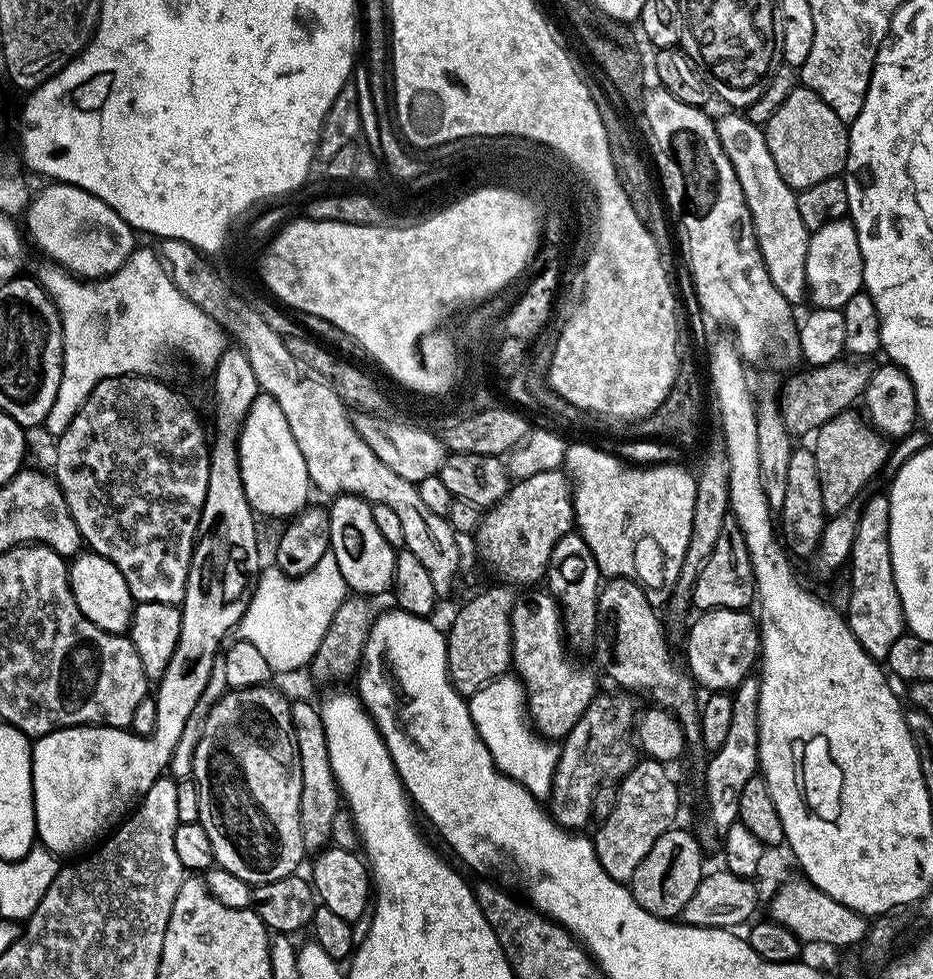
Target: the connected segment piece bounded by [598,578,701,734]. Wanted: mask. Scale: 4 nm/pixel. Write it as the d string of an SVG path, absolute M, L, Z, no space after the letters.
M612 578L601 587L598 599L598 608L612 619L612 661L608 664L608 672L616 684L621 684L621 689L631 693L645 692L652 699L653 705L659 706L672 713L680 721L685 733L692 734L697 731L698 721L701 716L701 705L696 704L698 685L692 679L687 667L683 663L676 664L672 657L672 648L668 645L668 636L664 633L664 624L660 621L657 609L648 601L644 589L635 580Z

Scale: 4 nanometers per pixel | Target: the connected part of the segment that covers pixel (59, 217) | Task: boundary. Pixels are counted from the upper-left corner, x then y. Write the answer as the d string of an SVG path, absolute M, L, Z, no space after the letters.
M52 182L45 192L40 192L27 205L28 217L24 224L28 227L28 236L36 248L41 248L53 264L59 264L65 271L72 273L80 280L103 280L112 276L129 260L138 247L137 233L117 214L102 198L82 190L77 184L62 184Z

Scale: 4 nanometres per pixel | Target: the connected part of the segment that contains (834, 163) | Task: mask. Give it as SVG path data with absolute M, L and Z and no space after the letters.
M793 88L786 102L782 102L768 123L763 125L763 130L766 146L770 146L770 155L774 157L774 166L778 166L778 174L782 174L782 178L794 190L815 186L818 182L826 182L826 178L834 178L843 173L848 162L848 128L845 121L840 120L838 114L834 114L834 110L830 110L830 106L826 106L826 102L822 102L822 98L818 98L818 94L809 88Z

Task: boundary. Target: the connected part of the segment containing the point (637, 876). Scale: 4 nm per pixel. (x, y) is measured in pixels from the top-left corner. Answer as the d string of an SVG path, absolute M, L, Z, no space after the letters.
M673 826L664 832L658 842L647 845L638 870L634 870L630 887L632 897L646 910L663 920L679 917L683 908L698 890L699 882L706 875L704 852L692 832Z

